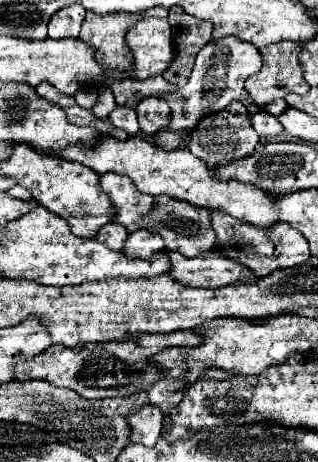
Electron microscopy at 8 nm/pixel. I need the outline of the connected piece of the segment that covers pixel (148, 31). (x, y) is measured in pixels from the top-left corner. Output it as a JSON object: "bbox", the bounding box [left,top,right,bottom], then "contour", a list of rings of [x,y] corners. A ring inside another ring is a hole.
{"bbox":[128,17,172,79],"contour":[[[146,17],[128,33],[128,45],[136,59],[134,77],[148,79],[162,75],[172,59],[172,29],[166,19]]]}

